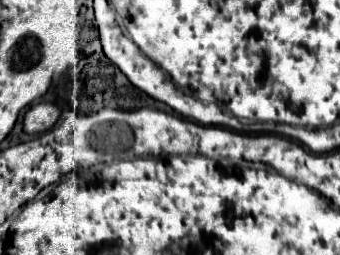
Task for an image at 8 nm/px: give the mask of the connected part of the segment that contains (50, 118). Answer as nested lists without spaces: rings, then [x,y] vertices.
[[[37,103],[31,105],[23,117],[25,133],[45,133],[59,119],[59,109],[53,103]]]

